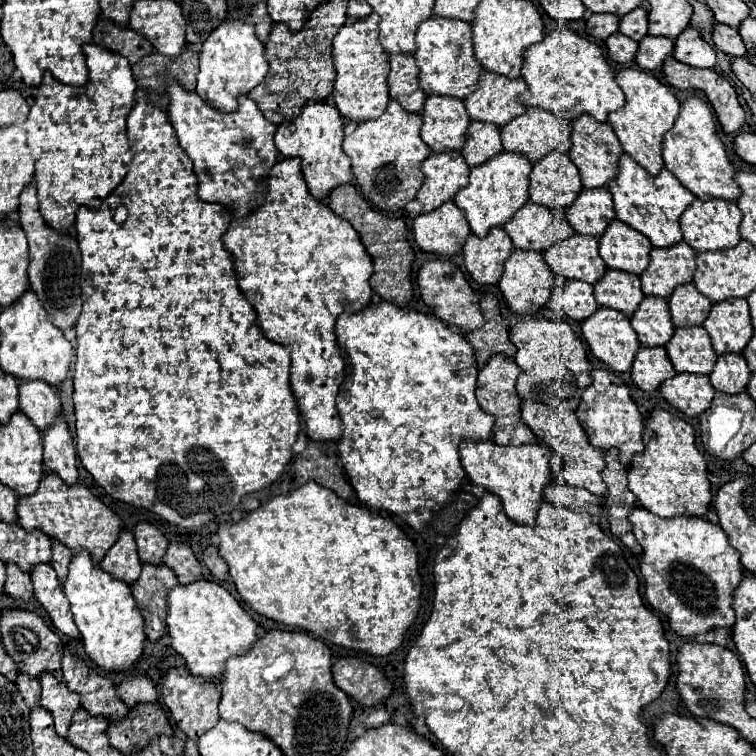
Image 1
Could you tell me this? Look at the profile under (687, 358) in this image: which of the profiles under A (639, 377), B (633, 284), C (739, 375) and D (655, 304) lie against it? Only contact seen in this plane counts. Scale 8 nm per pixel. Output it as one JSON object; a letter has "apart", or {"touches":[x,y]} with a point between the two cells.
{"A":{"touches":[670,360]},"B":"apart","C":{"touches":[713,366]},"D":{"touches":[671,337]}}

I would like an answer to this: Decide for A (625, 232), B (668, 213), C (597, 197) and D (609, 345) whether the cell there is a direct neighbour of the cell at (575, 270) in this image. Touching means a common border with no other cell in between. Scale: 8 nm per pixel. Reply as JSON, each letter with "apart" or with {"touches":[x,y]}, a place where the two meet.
{"A":{"touches":[600,256]},"B":"apart","C":{"touches":[588,235]},"D":"apart"}

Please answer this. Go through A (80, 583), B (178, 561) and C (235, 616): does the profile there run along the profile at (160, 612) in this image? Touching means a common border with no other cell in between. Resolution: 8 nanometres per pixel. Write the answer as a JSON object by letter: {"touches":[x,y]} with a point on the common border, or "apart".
{"A":{"touches":[139,613]},"B":{"touches":[173,572]},"C":{"touches":[167,609]}}

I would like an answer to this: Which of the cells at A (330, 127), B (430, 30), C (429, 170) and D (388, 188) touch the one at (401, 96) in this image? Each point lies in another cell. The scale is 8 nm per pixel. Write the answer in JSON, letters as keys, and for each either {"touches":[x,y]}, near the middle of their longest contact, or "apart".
{"A":"apart","B":{"touches":[417,76]},"C":"apart","D":{"touches":[403,107]}}

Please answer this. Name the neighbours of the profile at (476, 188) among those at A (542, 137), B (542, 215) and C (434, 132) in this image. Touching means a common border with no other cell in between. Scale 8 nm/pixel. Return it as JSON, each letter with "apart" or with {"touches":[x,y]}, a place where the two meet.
{"A":{"touches":[520,154]},"B":{"touches":[515,213]},"C":"apart"}

